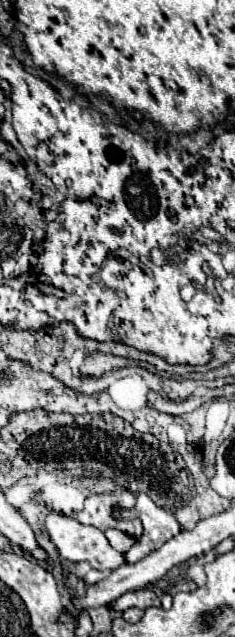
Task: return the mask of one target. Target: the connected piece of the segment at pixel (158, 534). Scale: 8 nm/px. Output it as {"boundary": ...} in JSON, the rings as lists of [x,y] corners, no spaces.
{"boundary":[[[146,494],[138,496],[138,502],[134,506],[138,518],[144,524],[142,538],[136,540],[136,544],[126,552],[126,562],[138,562],[150,552],[158,550],[158,546],[166,544],[174,534],[182,532],[182,526],[176,522],[176,518],[162,508],[158,508]]]}

